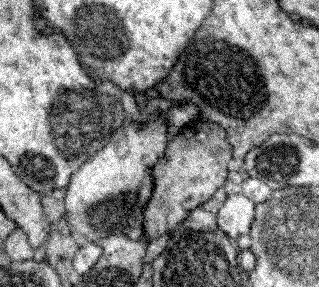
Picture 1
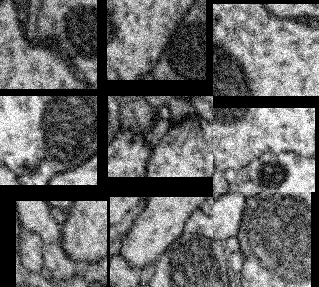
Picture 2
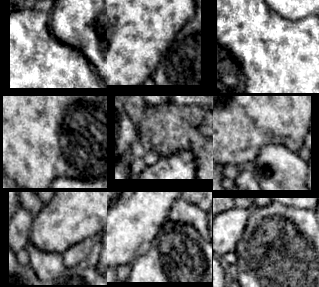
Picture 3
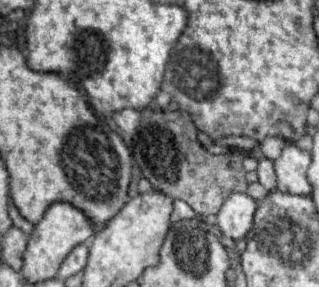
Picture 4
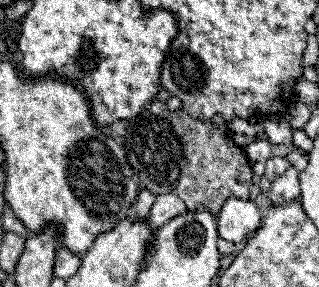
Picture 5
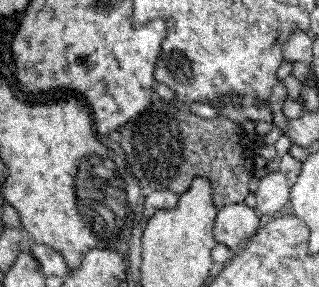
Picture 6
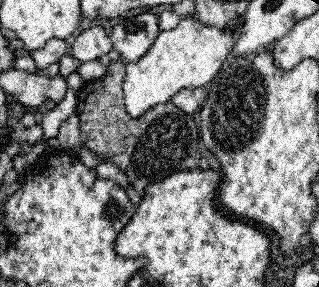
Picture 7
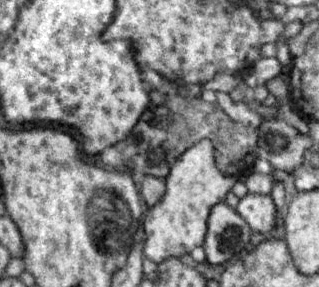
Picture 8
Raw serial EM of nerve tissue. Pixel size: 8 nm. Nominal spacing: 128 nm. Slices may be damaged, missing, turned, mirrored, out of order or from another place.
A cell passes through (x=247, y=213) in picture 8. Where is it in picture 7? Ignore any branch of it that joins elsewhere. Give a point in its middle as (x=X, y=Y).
(x=91, y=43)

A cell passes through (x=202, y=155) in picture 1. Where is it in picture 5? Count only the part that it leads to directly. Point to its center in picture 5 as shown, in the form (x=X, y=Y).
(x=111, y=267)

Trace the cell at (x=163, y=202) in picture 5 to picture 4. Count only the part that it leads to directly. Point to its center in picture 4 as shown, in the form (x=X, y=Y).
(x=181, y=211)

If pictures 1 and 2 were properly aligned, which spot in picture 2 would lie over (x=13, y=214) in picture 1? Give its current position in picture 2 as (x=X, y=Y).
(x=29, y=223)

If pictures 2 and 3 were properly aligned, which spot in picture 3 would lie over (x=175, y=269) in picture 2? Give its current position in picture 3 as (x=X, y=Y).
(x=159, y=259)

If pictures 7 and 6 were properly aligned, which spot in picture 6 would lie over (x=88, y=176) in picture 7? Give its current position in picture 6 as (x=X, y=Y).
(x=209, y=82)

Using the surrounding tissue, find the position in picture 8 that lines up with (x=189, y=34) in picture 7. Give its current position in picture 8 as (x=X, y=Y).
(x=183, y=255)

